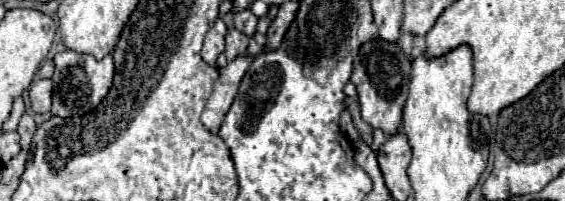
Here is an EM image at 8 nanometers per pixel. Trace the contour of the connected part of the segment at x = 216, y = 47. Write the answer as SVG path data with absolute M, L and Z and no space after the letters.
M218 18L212 28L208 30L206 34L206 40L204 40L204 46L202 46L202 58L206 64L210 66L216 66L216 58L220 52L224 52L224 36L226 36L226 24Z

